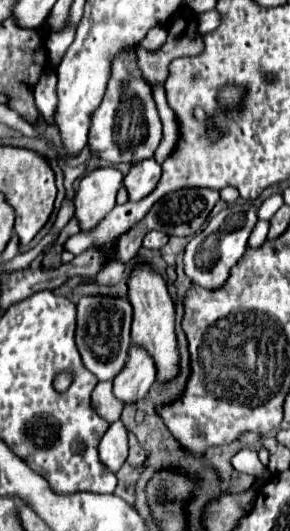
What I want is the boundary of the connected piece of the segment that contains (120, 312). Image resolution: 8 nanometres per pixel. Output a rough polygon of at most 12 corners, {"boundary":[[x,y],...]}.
{"boundary":[[81,296],[75,342],[99,380],[129,358],[127,296]]}

